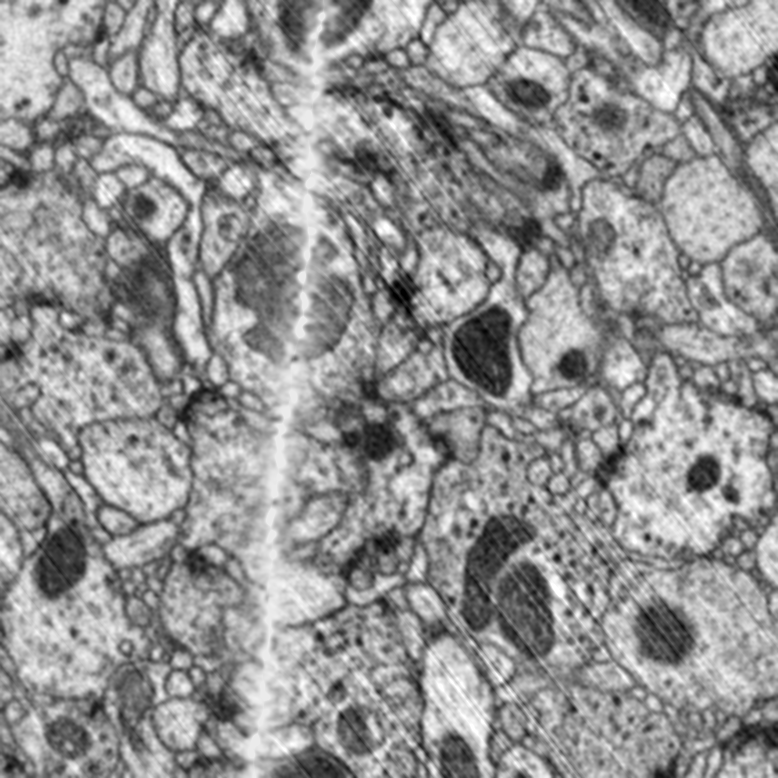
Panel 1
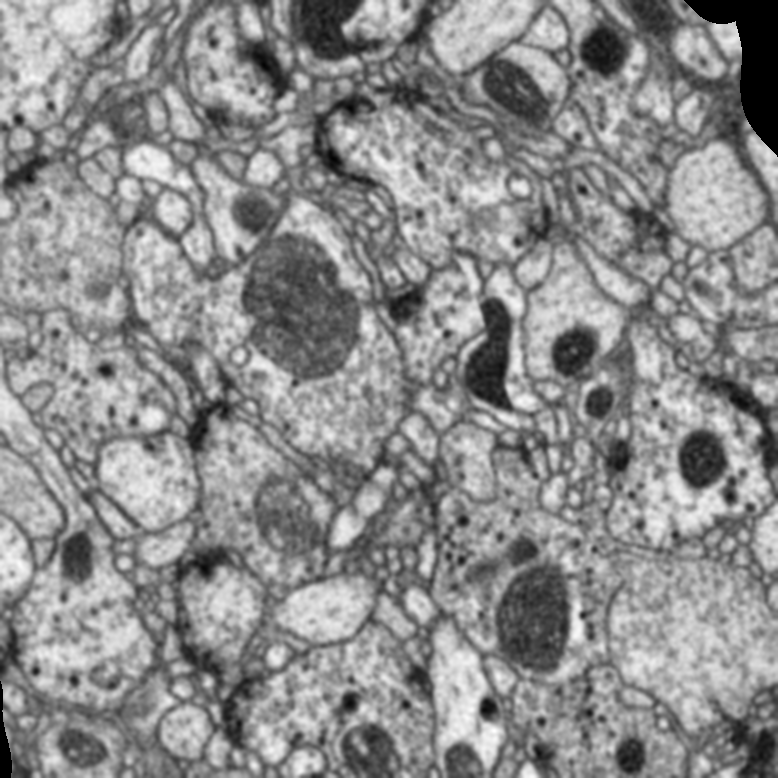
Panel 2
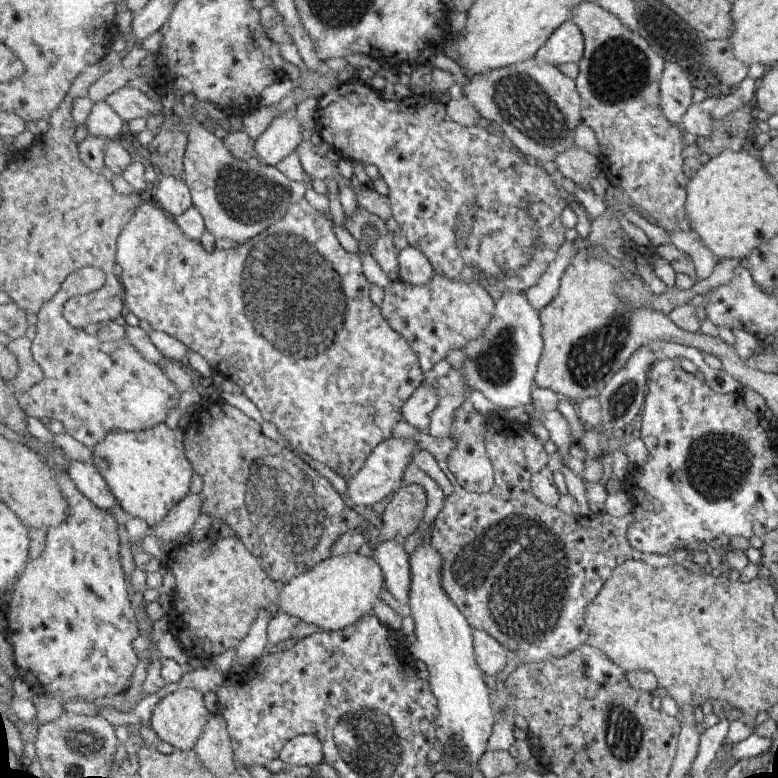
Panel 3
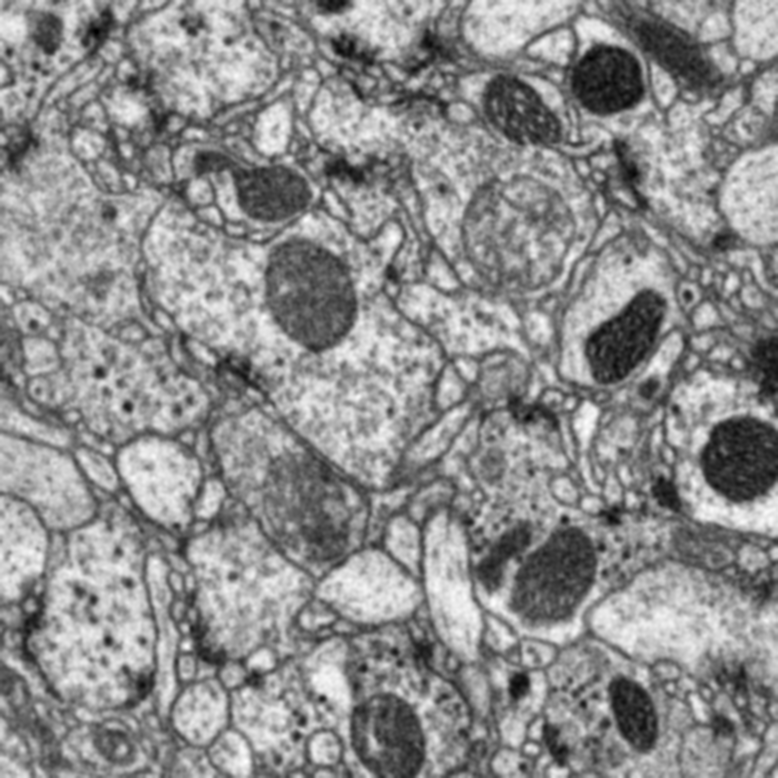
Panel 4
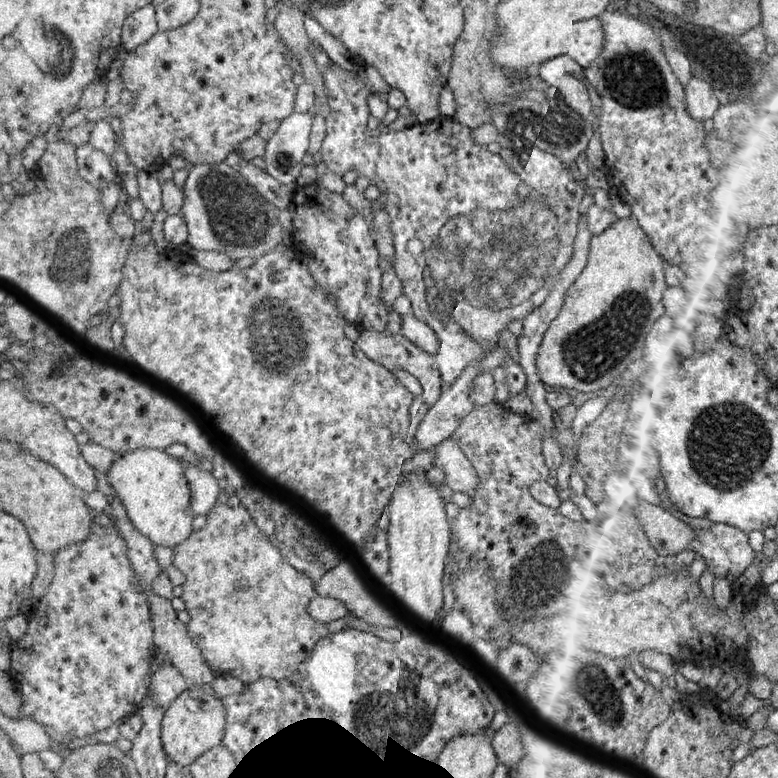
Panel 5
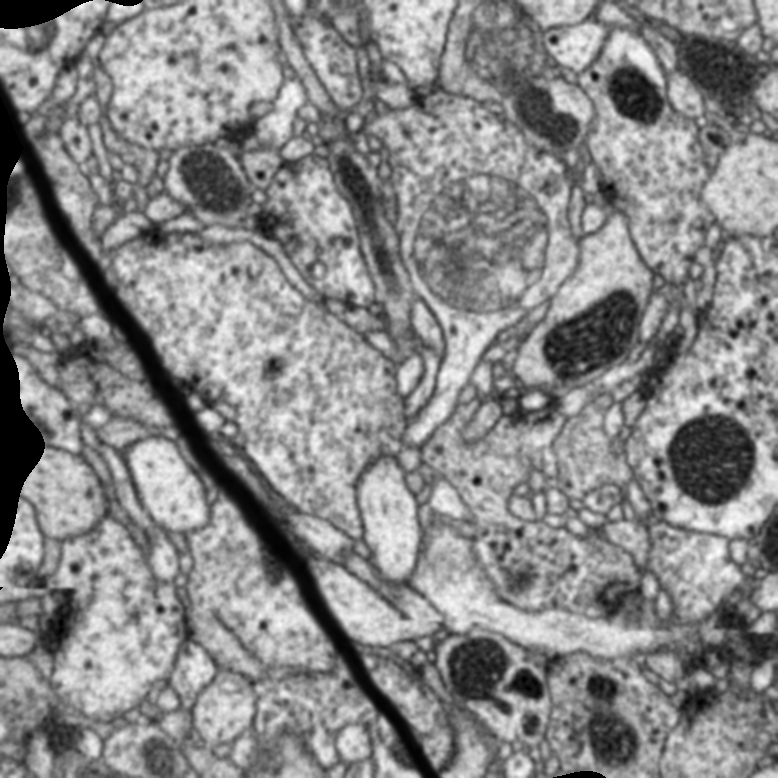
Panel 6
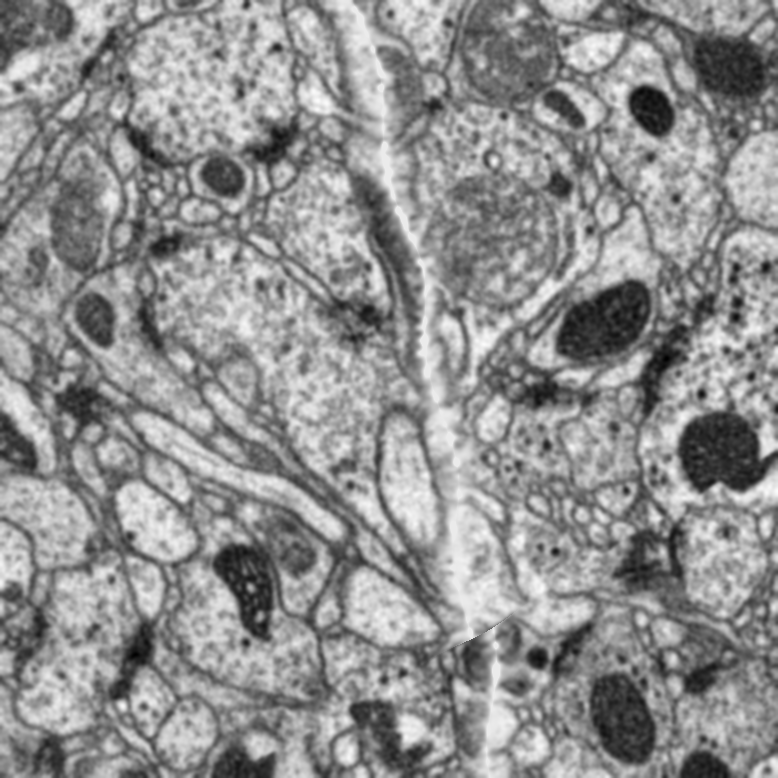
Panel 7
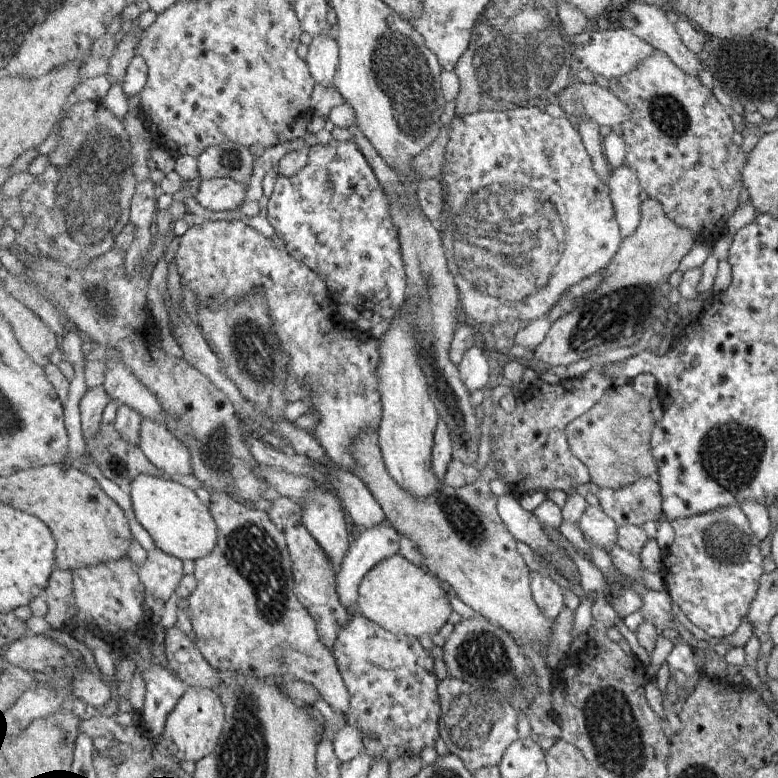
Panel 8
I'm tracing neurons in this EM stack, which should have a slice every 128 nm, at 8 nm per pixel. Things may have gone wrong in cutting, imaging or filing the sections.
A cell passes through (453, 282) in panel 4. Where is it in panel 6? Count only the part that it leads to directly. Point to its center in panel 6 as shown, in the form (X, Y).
(425, 323)

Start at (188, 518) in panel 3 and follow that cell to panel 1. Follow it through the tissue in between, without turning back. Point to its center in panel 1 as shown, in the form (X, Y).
(154, 540)

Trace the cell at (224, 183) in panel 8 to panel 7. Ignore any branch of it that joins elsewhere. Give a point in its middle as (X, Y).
(195, 210)

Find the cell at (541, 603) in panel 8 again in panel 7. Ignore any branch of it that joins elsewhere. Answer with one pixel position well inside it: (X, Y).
(553, 572)

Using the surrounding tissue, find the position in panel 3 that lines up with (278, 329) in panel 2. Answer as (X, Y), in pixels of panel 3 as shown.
(270, 316)

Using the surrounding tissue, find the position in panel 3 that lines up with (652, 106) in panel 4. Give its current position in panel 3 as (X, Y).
(669, 102)

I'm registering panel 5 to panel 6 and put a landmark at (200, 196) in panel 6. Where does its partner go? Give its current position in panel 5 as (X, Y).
(217, 217)

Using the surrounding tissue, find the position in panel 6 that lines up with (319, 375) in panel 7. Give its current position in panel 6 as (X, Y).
(297, 372)

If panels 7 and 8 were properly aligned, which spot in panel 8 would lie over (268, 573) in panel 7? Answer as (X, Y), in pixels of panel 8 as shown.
(278, 560)

